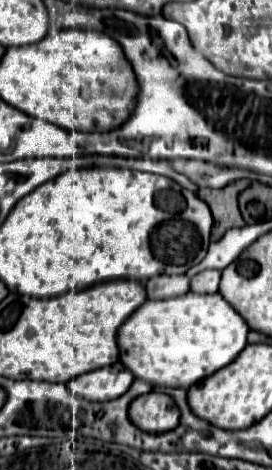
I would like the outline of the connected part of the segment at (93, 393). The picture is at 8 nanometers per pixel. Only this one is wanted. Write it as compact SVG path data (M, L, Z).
M116 362L114 366L98 368L70 380L68 390L92 402L106 402L122 396L132 382L134 382L132 372L124 368L120 362Z

